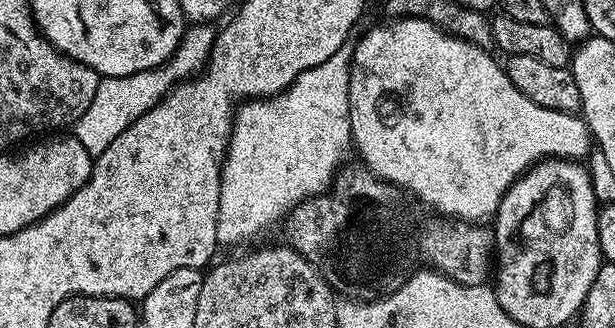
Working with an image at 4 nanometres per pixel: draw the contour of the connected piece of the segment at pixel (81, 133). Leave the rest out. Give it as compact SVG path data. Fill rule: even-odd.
M190 23L183 30L182 39L170 58L165 59L158 67L140 73L132 73L128 77L102 77L98 80L96 97L92 97L92 105L84 109L80 118L72 124L72 134L88 149L91 157L96 157L128 129L148 109L155 107L165 95L169 95L175 86L191 77L197 76L205 68L210 51L214 47L216 31L210 23Z

